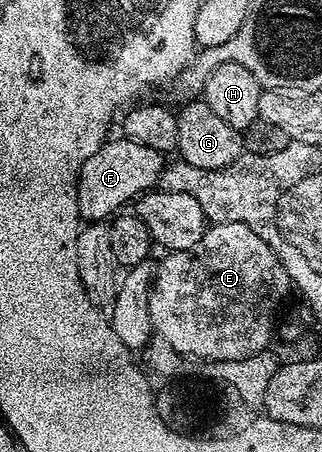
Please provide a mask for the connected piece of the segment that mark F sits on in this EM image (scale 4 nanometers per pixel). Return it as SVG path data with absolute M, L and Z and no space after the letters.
M124 138L106 139L98 152L91 154L77 178L77 209L85 222L105 222L120 213L125 203L136 201L146 192L158 187L166 157L151 146L139 146L139 142Z

